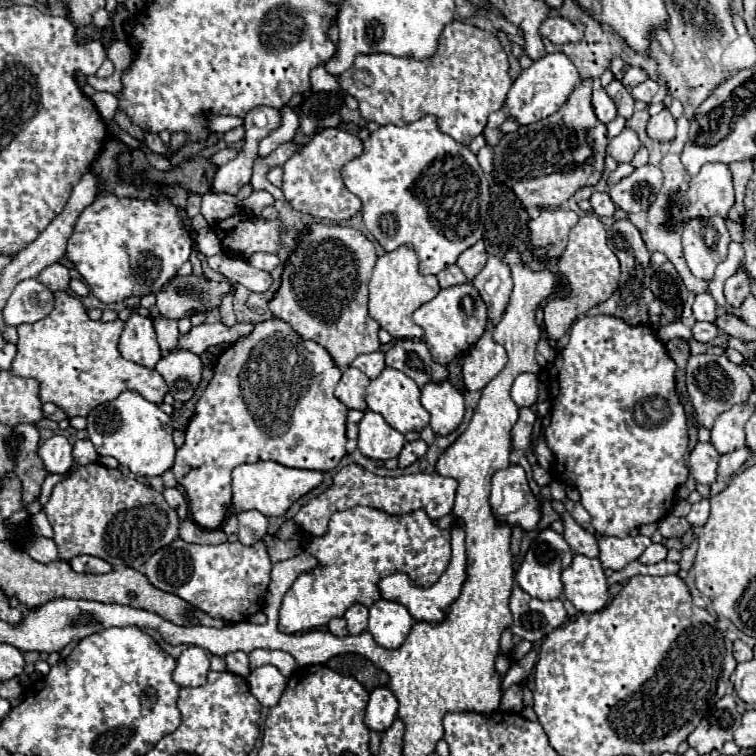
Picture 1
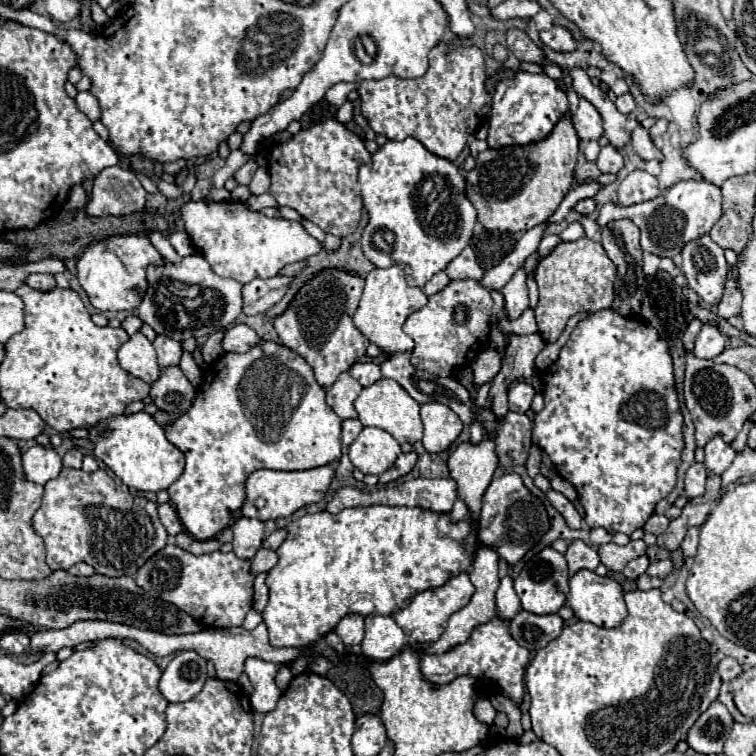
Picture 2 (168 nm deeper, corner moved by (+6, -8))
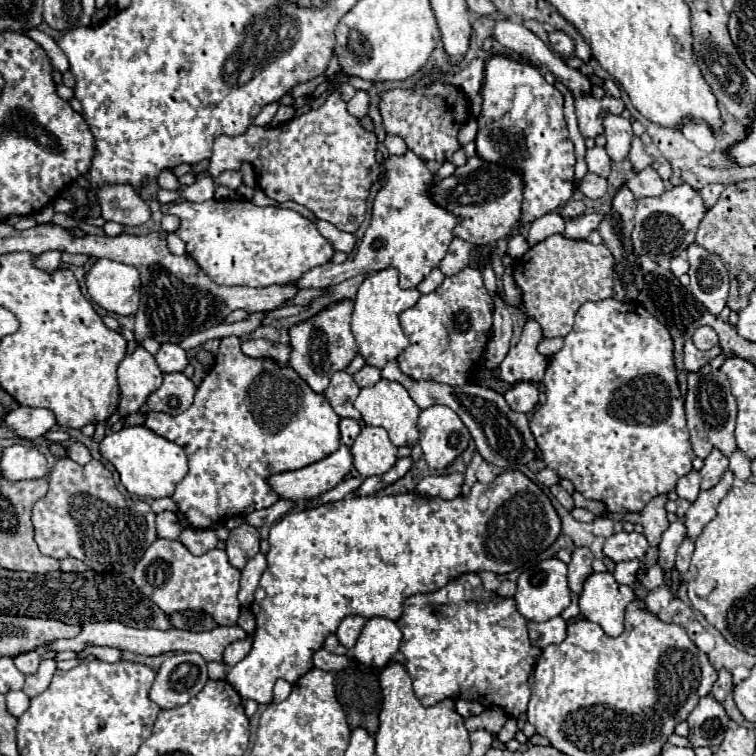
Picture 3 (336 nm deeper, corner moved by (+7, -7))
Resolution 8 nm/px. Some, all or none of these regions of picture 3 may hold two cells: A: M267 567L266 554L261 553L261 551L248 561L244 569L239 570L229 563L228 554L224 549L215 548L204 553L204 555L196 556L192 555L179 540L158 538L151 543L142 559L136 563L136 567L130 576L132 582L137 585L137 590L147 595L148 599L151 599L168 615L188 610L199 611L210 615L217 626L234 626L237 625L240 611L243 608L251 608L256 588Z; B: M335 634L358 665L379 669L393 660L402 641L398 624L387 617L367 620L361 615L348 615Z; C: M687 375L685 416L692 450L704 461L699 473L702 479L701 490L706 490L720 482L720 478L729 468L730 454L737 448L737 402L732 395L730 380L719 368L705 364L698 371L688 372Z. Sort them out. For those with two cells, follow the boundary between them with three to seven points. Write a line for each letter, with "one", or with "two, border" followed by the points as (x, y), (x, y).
A: two, border (241, 570), (237, 598), (242, 608)
B: two, border (367, 620), (358, 636), (350, 651)
C: two, border (728, 457), (714, 447), (703, 460)

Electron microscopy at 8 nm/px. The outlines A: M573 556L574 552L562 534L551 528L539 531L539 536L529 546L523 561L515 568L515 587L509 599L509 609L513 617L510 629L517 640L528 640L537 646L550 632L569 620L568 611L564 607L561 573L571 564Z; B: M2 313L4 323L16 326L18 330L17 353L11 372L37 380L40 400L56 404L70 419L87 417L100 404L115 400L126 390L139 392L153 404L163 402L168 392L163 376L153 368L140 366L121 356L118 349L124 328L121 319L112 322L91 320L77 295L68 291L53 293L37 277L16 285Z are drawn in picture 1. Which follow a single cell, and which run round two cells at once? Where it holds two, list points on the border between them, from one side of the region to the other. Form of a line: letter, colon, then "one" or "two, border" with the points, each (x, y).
A: two, border (515, 586), (517, 585), (534, 597), (543, 600), (556, 597), (562, 598)
B: two, border (54, 293), (53, 306), (46, 315), (30, 323), (21, 323), (17, 327)

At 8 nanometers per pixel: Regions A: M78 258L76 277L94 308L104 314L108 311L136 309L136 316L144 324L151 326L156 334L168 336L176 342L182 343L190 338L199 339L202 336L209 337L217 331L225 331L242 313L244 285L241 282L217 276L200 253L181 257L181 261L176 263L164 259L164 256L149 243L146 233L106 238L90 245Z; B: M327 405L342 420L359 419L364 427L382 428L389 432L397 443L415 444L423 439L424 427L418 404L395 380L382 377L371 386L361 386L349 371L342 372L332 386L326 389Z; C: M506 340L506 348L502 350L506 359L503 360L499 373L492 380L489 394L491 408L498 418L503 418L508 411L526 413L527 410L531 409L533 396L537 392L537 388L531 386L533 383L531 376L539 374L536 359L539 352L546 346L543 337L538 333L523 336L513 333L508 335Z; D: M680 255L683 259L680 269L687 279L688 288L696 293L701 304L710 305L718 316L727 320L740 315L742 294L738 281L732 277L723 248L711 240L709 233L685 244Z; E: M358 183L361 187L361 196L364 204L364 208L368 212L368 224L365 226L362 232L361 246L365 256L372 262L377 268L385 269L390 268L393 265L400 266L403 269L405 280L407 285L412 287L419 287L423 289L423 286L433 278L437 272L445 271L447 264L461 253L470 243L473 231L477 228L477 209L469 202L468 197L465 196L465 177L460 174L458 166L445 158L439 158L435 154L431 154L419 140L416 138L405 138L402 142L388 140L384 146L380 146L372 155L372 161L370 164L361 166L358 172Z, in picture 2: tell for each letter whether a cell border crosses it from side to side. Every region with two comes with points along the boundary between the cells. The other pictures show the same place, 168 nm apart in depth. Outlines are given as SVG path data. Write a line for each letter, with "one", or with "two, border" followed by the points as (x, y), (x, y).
A: two, border (164, 259), (162, 263), (151, 264), (147, 268), (145, 272), (147, 286), (136, 309)
B: two, border (364, 387), (353, 403), (358, 418)
C: two, border (530, 381), (528, 379), (517, 380), (507, 389), (506, 402), (509, 410)
D: two, border (730, 272), (724, 283), (723, 295), (713, 308)
E: one

